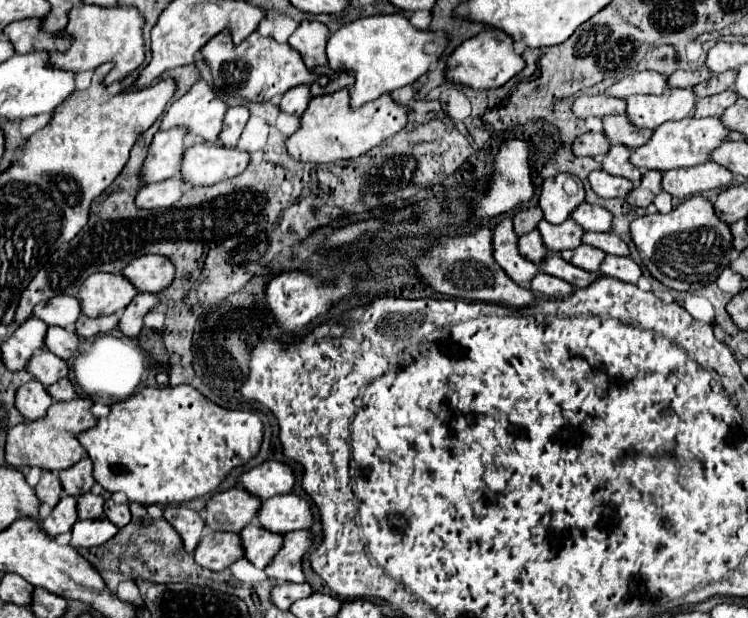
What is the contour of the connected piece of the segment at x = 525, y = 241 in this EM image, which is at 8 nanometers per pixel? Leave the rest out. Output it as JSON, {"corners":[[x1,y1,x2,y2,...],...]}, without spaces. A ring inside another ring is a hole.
{"corners":[[532,231,528,235,522,235,518,239,518,247,520,247,520,253,524,257,528,257,530,261,534,261,536,265,540,261,544,261,544,257,548,255,548,249,544,247,544,241,540,239,540,233,538,231]]}

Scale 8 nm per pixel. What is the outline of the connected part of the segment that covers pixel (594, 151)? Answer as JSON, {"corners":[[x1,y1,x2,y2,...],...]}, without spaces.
{"corners":[[588,131,580,137,576,137,572,151,578,157,598,157,598,155,604,155,608,151,608,147,610,147,610,143,604,139,602,131,598,131,598,133]]}

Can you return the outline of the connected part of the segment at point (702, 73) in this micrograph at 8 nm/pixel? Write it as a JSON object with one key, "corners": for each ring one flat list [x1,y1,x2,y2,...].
{"corners":[[708,67,700,69,700,71,676,71,668,77,668,83,670,87,694,87,702,81,708,81,712,77,712,73,708,71]]}

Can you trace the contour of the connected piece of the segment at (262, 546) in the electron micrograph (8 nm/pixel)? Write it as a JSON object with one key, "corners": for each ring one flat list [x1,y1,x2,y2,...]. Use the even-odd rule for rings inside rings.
{"corners":[[250,523,240,531,244,557,248,557,258,569,268,567,272,561,272,555,280,549,280,543,284,543,284,535,276,535,272,531,264,531,260,525]]}

